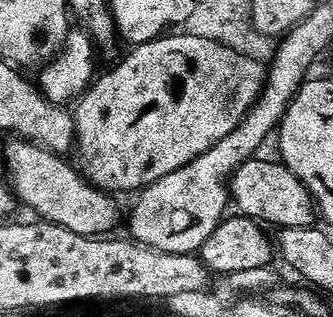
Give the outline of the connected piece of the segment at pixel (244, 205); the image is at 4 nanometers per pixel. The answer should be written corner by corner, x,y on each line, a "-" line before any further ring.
255,158
244,162
235,170
228,181
228,196
239,213
263,225
275,224
278,230
284,228
309,228
316,220
316,205
310,192
288,170
285,164

